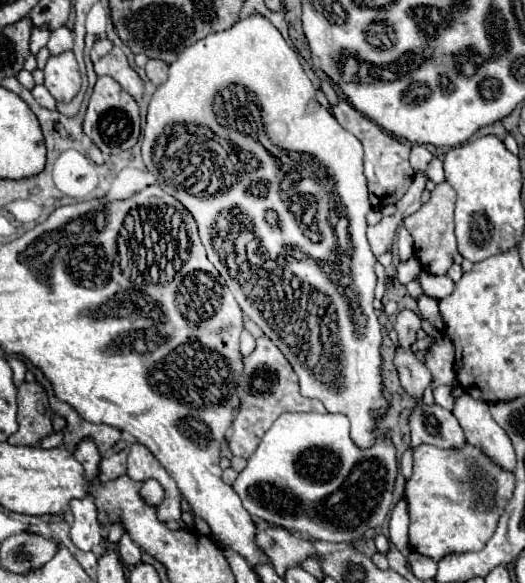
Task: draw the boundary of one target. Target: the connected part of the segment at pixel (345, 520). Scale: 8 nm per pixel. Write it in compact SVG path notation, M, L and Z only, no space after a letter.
M283 413L249 457L233 489L253 517L285 529L299 529L313 541L349 543L361 539L365 529L375 529L385 521L393 501L395 475L393 443L379 437L371 449L357 449L349 437L345 415Z

